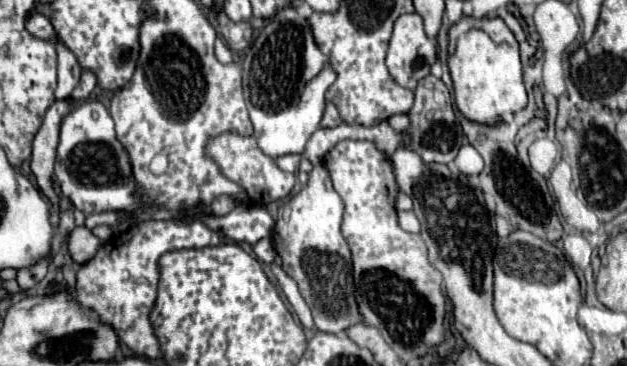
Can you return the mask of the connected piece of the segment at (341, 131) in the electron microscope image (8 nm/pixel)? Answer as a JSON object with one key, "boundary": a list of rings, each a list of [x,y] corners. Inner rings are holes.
{"boundary":[[[427,76],[423,78],[417,88],[415,88],[415,104],[413,108],[409,110],[409,128],[405,132],[397,132],[393,130],[387,122],[379,122],[375,126],[349,126],[349,124],[341,124],[337,128],[319,128],[307,142],[303,154],[289,154],[289,156],[279,156],[277,158],[277,164],[279,168],[287,170],[287,172],[297,172],[299,170],[299,162],[301,158],[307,158],[313,166],[321,164],[323,162],[323,156],[341,140],[371,140],[377,144],[377,148],[381,148],[387,156],[391,156],[397,148],[405,146],[413,152],[417,152],[421,156],[421,160],[425,164],[431,164],[431,162],[437,162],[437,164],[449,164],[455,160],[459,148],[465,144],[465,136],[463,136],[463,130],[461,130],[461,124],[453,112],[453,102],[451,102],[451,96],[449,96],[449,90],[447,86],[435,78],[435,76]]]}

